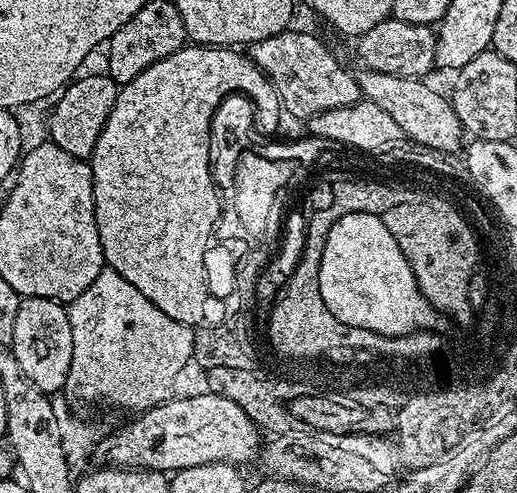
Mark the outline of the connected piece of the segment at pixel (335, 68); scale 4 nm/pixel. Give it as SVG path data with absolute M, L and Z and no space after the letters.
M279 32L265 40L247 45L246 54L265 72L278 90L285 113L311 118L335 108L358 104L362 99L356 77L336 61L336 56L312 32Z

